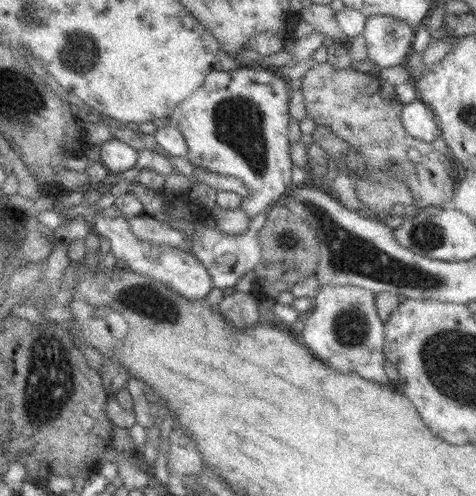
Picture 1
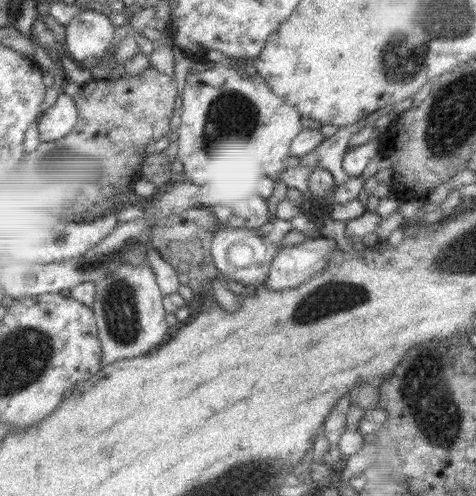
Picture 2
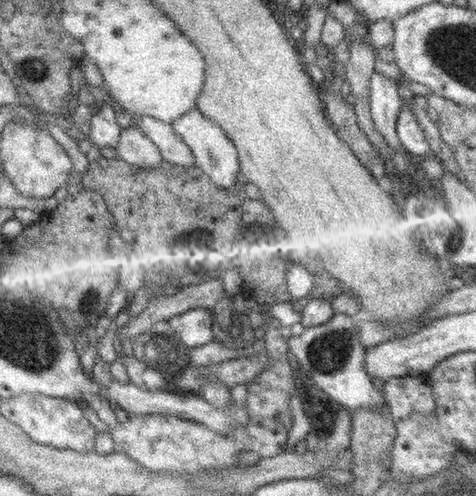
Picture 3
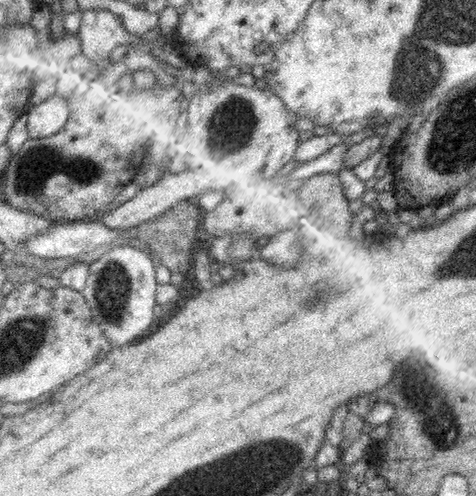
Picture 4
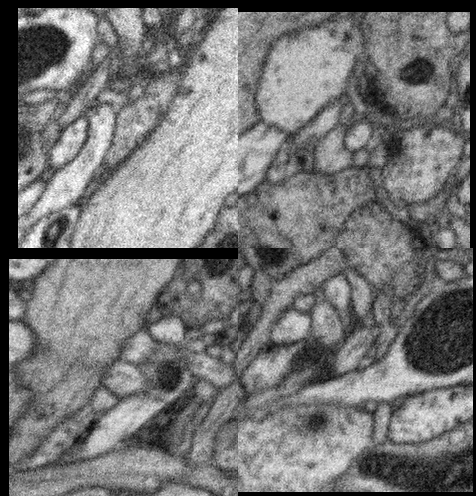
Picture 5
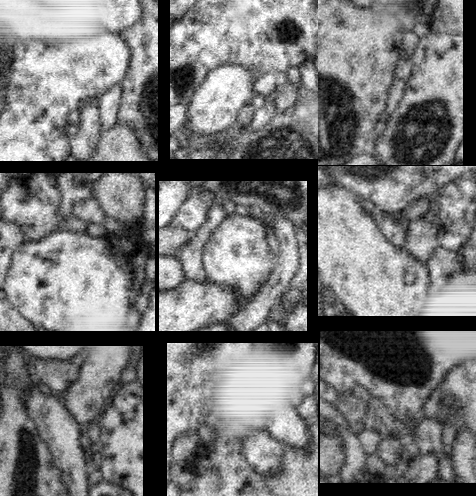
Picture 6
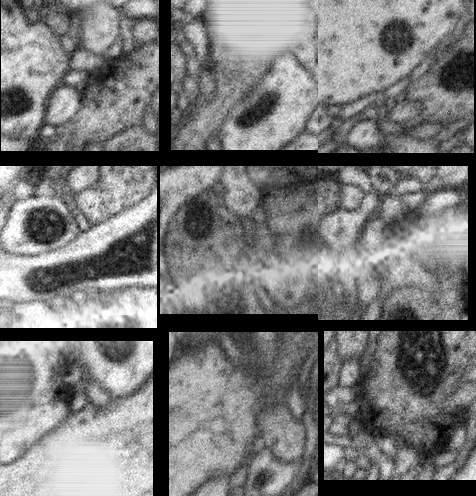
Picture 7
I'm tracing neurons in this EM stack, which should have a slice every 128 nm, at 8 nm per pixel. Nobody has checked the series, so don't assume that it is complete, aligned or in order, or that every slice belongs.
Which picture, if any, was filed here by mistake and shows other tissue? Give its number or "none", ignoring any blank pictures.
6

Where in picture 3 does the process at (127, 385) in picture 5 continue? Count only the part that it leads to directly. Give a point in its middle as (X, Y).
(414, 355)

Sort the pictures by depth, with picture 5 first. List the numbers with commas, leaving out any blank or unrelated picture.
5, 3, 7, 1, 2, 4

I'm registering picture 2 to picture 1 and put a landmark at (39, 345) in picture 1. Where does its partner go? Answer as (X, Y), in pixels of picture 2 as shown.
(436, 345)

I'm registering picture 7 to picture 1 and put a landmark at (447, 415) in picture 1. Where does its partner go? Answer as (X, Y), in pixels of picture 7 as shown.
(12, 428)

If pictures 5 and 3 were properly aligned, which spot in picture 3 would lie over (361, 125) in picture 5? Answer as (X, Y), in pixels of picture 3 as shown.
(99, 116)

